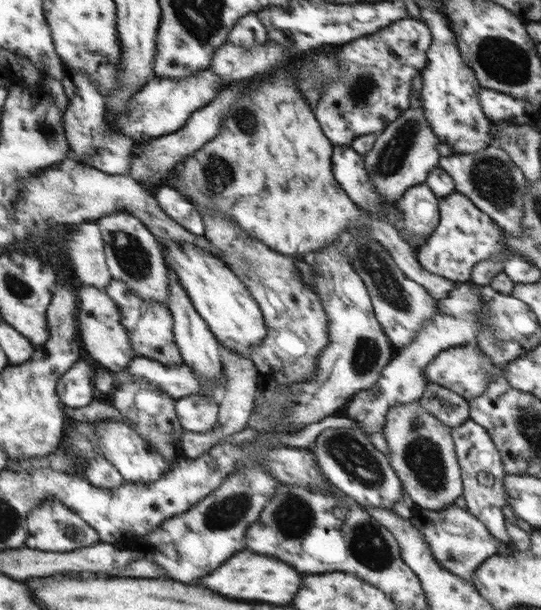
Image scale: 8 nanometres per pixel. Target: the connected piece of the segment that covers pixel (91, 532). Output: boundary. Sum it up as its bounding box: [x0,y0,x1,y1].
[29,499,100,552]

